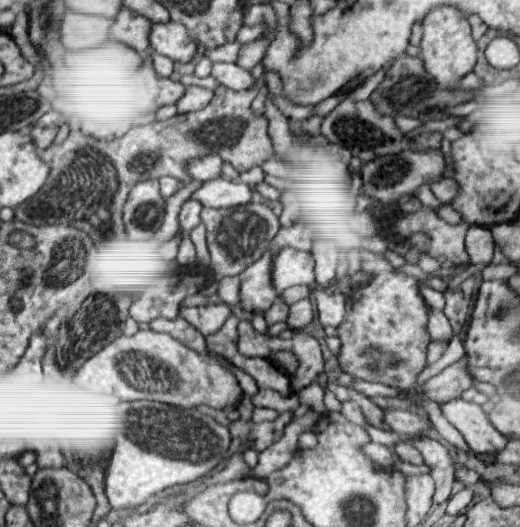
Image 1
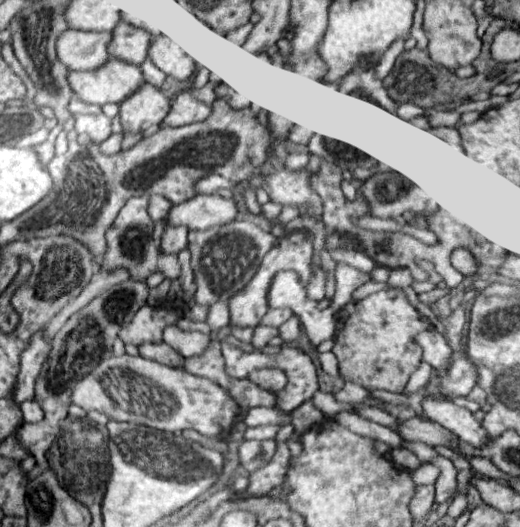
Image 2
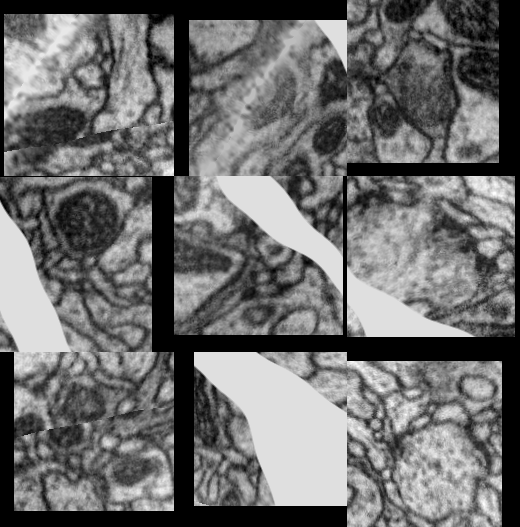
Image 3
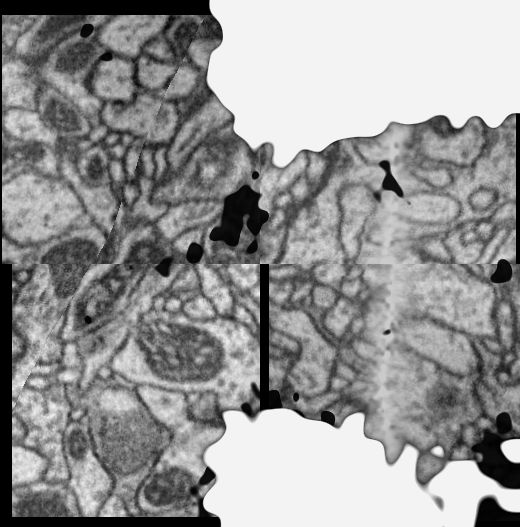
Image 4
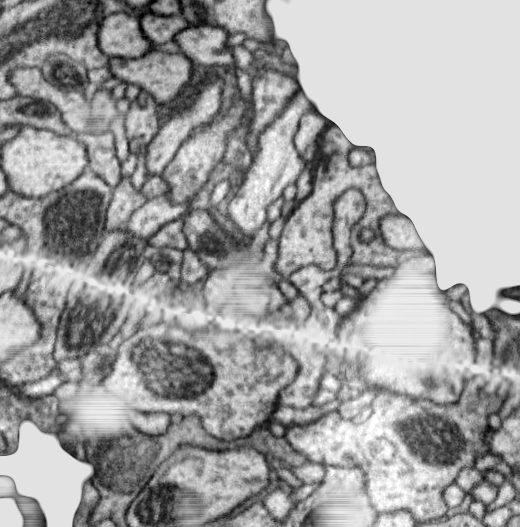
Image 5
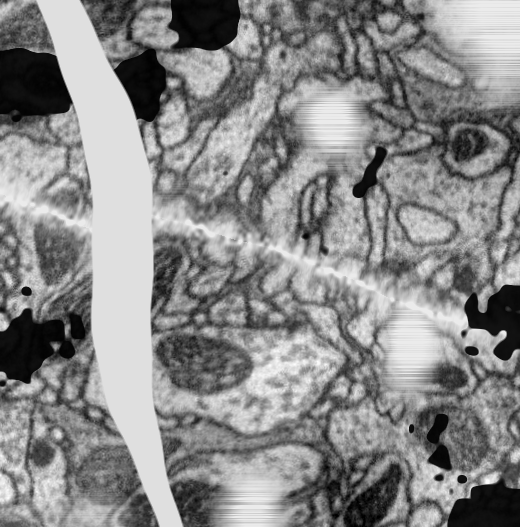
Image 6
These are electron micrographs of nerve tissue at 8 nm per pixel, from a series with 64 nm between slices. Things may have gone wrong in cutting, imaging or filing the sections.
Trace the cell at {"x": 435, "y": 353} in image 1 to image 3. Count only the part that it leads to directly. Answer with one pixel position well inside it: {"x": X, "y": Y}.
{"x": 397, "y": 259}

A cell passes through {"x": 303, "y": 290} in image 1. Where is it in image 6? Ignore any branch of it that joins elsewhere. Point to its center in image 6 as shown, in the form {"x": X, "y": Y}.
{"x": 303, "y": 284}

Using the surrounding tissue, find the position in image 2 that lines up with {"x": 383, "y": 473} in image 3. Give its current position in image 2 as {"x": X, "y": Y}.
{"x": 320, "y": 349}

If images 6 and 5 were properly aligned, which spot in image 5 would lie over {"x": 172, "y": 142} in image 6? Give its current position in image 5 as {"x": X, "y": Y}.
{"x": 141, "y": 151}

